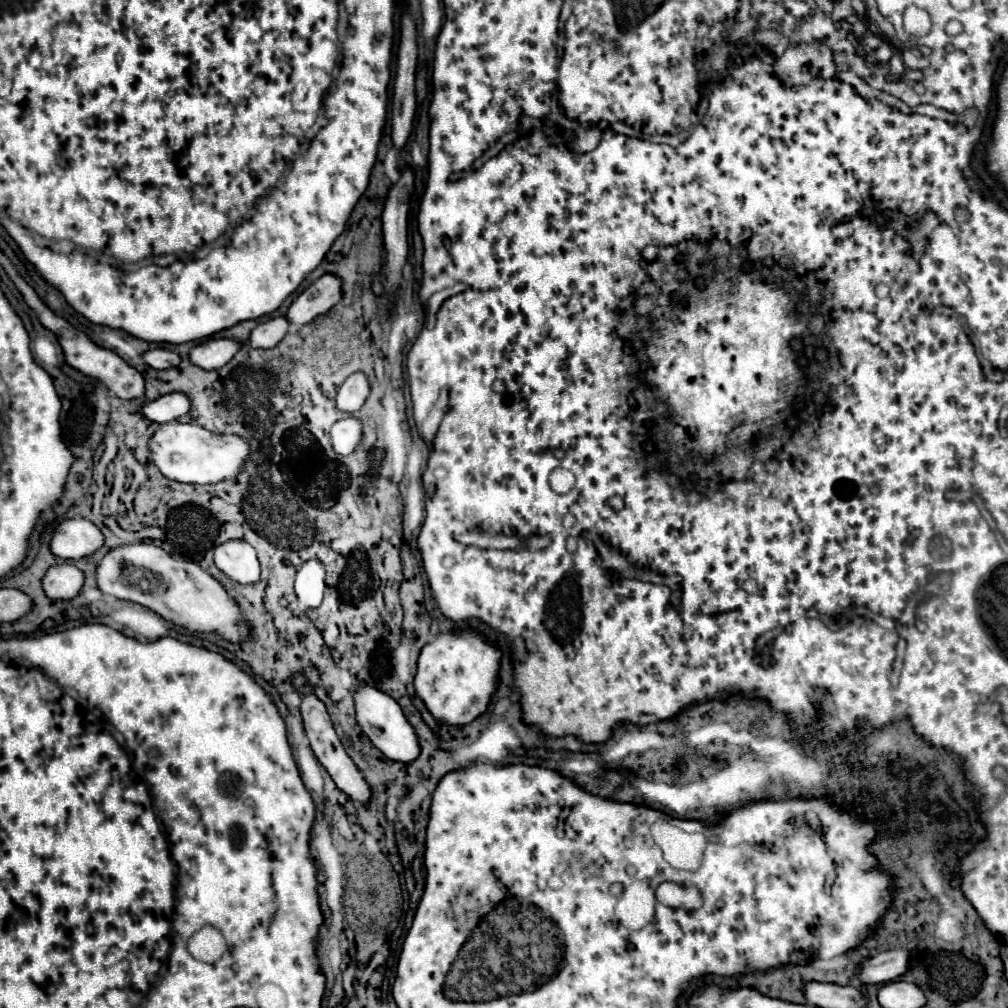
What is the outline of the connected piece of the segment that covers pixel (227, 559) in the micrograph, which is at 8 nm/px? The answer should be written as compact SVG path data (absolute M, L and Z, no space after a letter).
M228 540L214 552L216 566L240 584L254 584L260 580L260 562L256 550L244 540Z

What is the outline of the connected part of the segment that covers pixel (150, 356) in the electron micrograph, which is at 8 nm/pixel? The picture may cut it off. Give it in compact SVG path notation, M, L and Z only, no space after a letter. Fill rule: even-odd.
M156 348L156 350L148 350L144 354L144 360L148 366L156 370L166 370L166 368L174 368L180 364L180 354L166 350L166 348Z

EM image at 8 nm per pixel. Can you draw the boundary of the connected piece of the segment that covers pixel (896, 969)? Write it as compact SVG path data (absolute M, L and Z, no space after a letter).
M906 950L880 952L860 964L858 980L862 984L894 982L902 976L902 972L906 972L906 968L910 968L910 952Z

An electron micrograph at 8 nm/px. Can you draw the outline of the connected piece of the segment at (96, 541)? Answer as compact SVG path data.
M70 518L60 522L52 538L52 552L64 560L80 560L104 544L104 536L96 524L84 518Z

